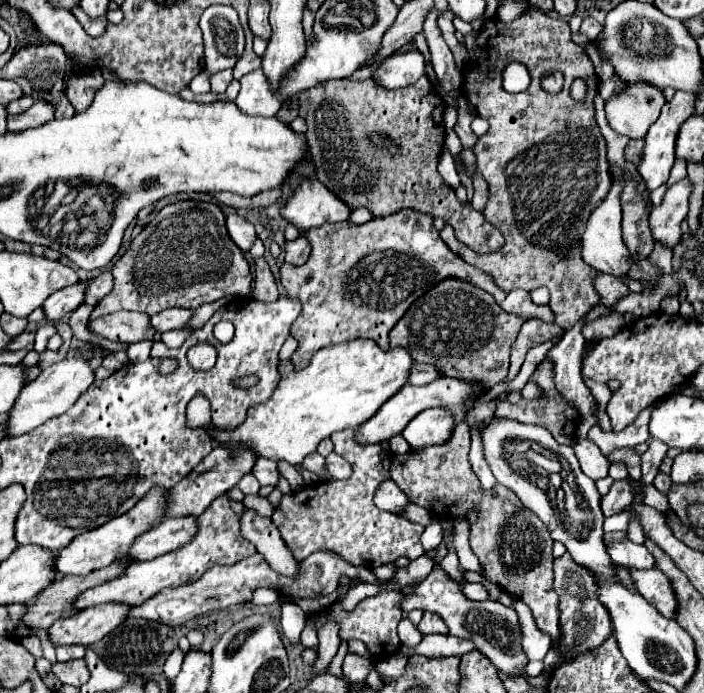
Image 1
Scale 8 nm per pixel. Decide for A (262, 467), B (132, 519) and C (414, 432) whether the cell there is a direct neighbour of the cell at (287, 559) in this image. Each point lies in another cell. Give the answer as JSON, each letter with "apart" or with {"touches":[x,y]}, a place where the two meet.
{"A":"apart","B":"apart","C":"apart"}

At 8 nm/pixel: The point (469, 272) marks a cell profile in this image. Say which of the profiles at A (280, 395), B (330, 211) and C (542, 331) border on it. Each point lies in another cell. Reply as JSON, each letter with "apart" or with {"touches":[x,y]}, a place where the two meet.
{"A":{"touches":[341,343]},"B":{"touches":[323,224]},"C":{"touches":[539,318]}}

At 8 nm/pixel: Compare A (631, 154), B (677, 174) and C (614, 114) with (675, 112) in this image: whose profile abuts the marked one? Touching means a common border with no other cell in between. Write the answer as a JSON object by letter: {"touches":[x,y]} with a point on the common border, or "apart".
{"A":{"touches":[641,152]},"B":{"touches":[670,170]},"C":{"touches":[654,122]}}

